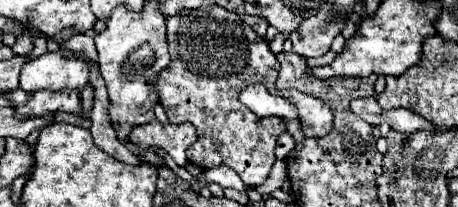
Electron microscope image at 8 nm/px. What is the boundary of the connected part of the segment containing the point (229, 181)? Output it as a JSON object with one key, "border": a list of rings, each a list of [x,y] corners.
{"border":[[[223,164],[208,170],[206,176],[200,178],[200,186],[208,186],[208,184],[212,183],[217,183],[222,188],[231,188],[238,191],[248,189],[236,172]]]}

